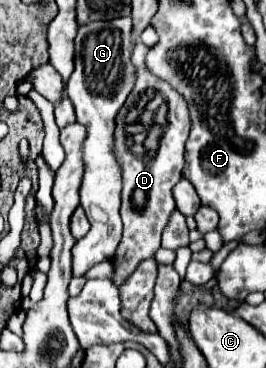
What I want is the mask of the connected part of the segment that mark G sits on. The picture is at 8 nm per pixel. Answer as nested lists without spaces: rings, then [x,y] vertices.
[[[130,17],[88,23],[82,25],[76,35],[74,73],[66,83],[66,93],[74,103],[76,121],[86,127],[86,141],[82,145],[84,177],[80,185],[80,207],[92,225],[86,237],[76,241],[72,249],[72,269],[76,277],[84,275],[92,265],[112,259],[122,237],[122,167],[114,153],[114,129],[116,115],[134,89],[134,65],[130,59],[132,49]]]

